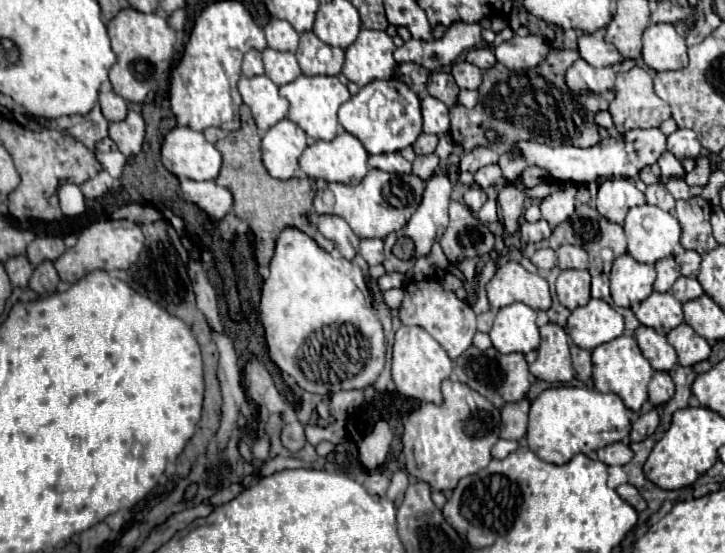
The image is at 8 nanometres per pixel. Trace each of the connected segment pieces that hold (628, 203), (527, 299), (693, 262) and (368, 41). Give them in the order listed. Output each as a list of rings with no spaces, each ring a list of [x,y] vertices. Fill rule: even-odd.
[[[604,179],[598,187],[596,209],[612,223],[622,223],[630,207],[644,203],[644,193],[630,179]]]
[[[508,261],[496,269],[494,277],[486,283],[486,295],[494,309],[522,301],[536,311],[546,311],[552,303],[548,281],[538,273],[526,271],[518,261]]]
[[[686,251],[682,257],[680,273],[684,277],[696,277],[700,273],[700,261],[702,261],[702,257],[696,251]]]
[[[362,29],[356,43],[346,49],[342,75],[364,87],[376,79],[392,79],[396,61],[392,57],[396,45],[386,31]]]

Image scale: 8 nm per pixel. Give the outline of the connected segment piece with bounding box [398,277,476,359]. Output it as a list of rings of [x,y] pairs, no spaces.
[[[426,277],[422,281],[408,281],[404,285],[404,301],[398,307],[398,317],[404,325],[424,327],[448,353],[450,359],[458,359],[470,345],[476,333],[476,315],[468,301],[456,297],[454,291],[442,289],[436,277]]]

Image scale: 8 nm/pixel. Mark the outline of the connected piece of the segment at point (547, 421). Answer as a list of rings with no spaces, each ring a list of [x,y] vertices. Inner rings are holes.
[[[550,387],[542,391],[530,403],[528,419],[528,449],[534,451],[542,461],[562,465],[568,463],[574,455],[590,455],[600,447],[618,443],[630,435],[630,419],[622,399],[614,393],[600,393],[586,387]]]

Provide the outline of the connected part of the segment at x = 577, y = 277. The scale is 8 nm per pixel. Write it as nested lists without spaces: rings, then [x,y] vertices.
[[[566,269],[556,279],[558,301],[570,311],[590,301],[590,273],[578,269]]]

